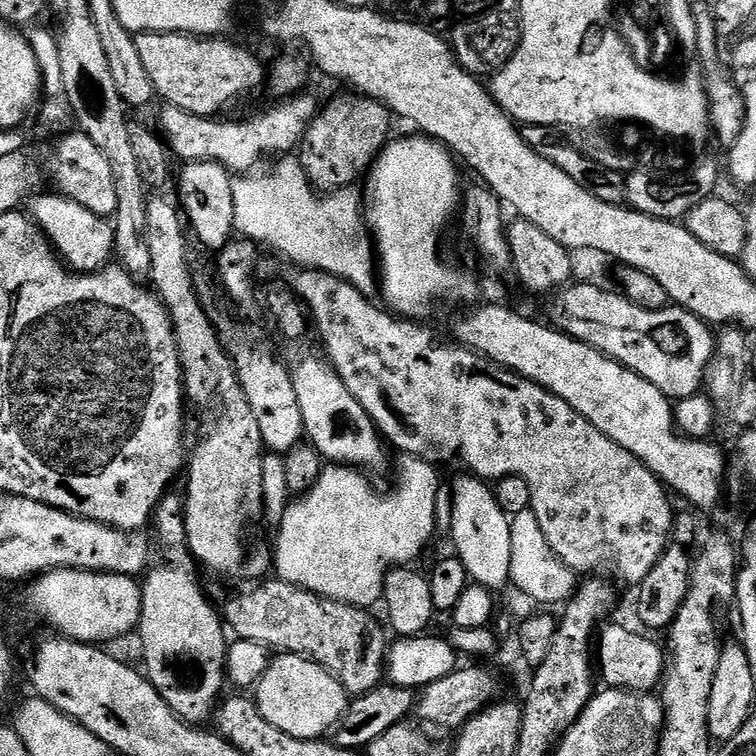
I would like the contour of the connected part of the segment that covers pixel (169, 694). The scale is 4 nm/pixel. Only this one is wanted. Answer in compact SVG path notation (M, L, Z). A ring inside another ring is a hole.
M165 495L160 502L160 507L154 513L157 536L155 539L158 544L158 539L160 539L161 546L165 548L165 564L157 563L142 580L142 610L138 625L140 644L144 647L142 668L148 681L154 686L154 690L162 694L166 706L174 710L178 719L193 726L204 726L207 725L207 720L209 723L213 719L218 708L218 701L221 699L220 691L224 686L226 687L225 668L230 640L224 637L226 624L218 608L208 601L207 594L196 585L194 570L198 568L198 564L192 553L188 551L188 535L182 515L182 500L179 495L177 497L172 495Z

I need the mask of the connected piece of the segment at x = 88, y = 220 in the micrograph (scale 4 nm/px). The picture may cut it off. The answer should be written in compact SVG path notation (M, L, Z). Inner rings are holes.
M63 194L55 195L37 195L31 201L31 204L33 203L32 209L30 209L32 219L47 234L53 249L69 269L78 272L100 271L114 256L116 233L113 225L105 217L95 216L86 206L74 202L70 197Z

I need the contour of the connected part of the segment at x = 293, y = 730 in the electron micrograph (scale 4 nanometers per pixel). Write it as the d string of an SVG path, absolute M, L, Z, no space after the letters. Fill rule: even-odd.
M287 654L277 655L271 661L254 688L254 699L270 726L278 726L278 730L290 734L290 738L303 740L327 737L339 725L350 703L344 687L322 665L305 656Z

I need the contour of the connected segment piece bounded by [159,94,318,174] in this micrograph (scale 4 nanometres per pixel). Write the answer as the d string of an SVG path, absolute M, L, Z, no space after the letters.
M301 94L285 99L277 108L272 108L269 112L260 112L253 120L224 120L228 118L213 118L210 116L199 116L190 114L173 104L164 104L160 112L160 128L162 139L168 145L169 151L182 162L192 163L198 160L214 161L222 164L224 168L236 174L246 174L253 171L253 168L260 160L268 154L280 156L291 153L304 138L304 133L308 131L312 120L316 117L318 103L309 94Z

